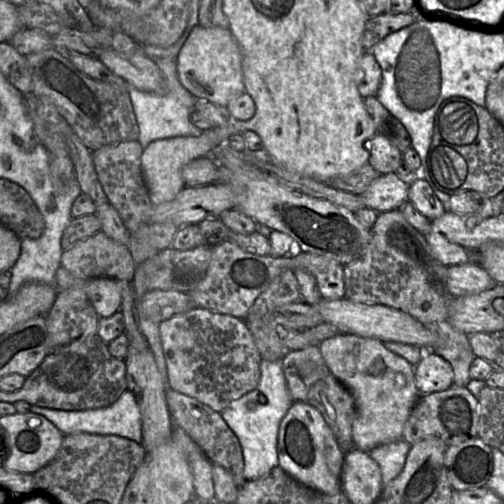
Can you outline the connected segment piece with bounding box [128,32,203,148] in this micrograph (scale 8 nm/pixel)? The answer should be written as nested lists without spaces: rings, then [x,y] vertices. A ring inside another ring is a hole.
[[[184,32],[178,41],[169,47],[144,46],[146,56],[155,62],[163,75],[165,91],[162,93],[153,93],[141,91],[130,85],[128,86],[128,94],[139,126],[137,140],[143,148],[146,148],[155,140],[177,136],[198,137],[203,133],[203,130],[195,126],[190,120],[191,113],[195,111],[196,99],[202,98],[193,96],[181,84],[177,73],[177,56],[189,34],[190,32]]]

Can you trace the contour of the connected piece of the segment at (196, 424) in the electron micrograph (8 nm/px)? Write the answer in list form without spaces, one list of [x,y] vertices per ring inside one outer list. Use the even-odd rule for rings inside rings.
[[[170,387],[166,388],[165,395],[173,425],[184,429],[214,465],[218,464],[225,468],[233,477],[236,485],[238,487],[243,486],[247,480],[244,475],[242,447],[235,433],[226,424],[222,414],[195,398],[175,391]]]

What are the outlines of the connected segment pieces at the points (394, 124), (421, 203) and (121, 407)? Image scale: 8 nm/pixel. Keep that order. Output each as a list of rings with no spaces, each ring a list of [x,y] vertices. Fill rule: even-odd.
[[[376,96],[365,97],[364,105],[375,123],[377,133],[384,135],[402,153],[411,146],[411,138],[405,126],[383,106]]]
[[[420,175],[409,179],[408,200],[430,221],[446,211],[442,202],[434,194],[431,185]]]
[[[125,390],[119,399],[108,407],[83,411],[64,411],[32,405],[32,413],[39,414],[52,422],[63,434],[89,433],[115,435],[142,444],[142,421],[140,408],[134,394]]]

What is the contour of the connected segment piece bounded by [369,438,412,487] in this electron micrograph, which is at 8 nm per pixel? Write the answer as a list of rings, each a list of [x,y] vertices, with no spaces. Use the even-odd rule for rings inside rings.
[[[402,438],[369,452],[380,467],[384,487],[402,472],[411,447],[412,445]]]

